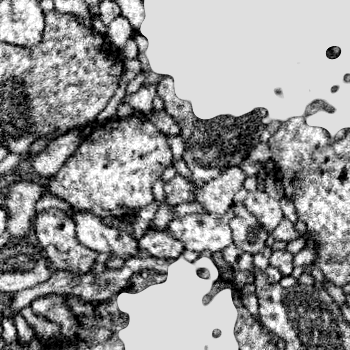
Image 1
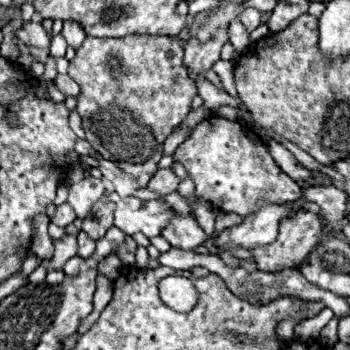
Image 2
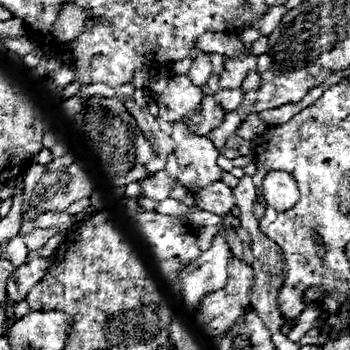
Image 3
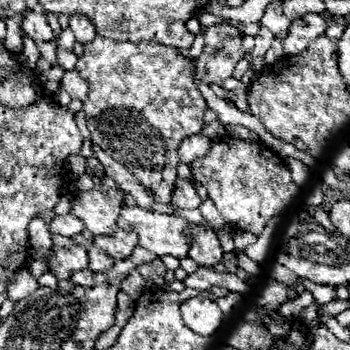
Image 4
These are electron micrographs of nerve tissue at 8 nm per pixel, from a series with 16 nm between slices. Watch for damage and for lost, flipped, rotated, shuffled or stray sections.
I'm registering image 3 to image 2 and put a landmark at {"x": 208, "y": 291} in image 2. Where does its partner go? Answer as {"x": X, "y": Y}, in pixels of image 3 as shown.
{"x": 275, "y": 220}

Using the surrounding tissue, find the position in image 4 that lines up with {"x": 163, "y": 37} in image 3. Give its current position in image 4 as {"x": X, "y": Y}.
{"x": 36, "y": 182}

